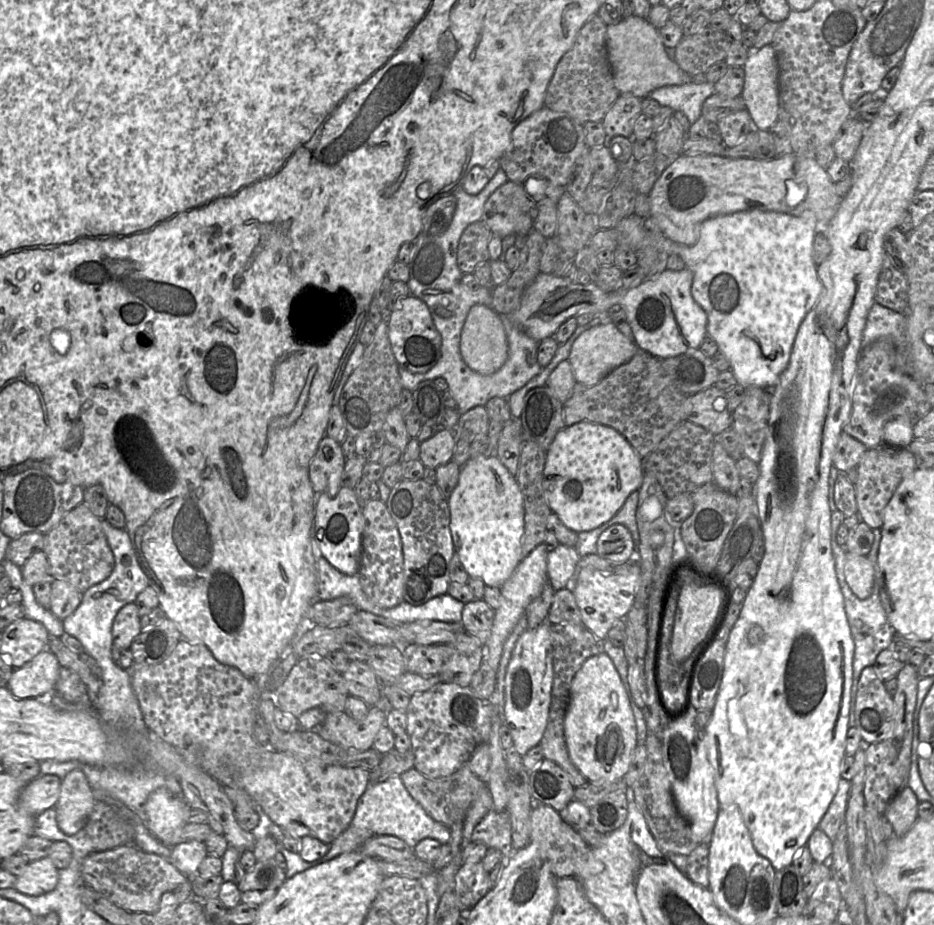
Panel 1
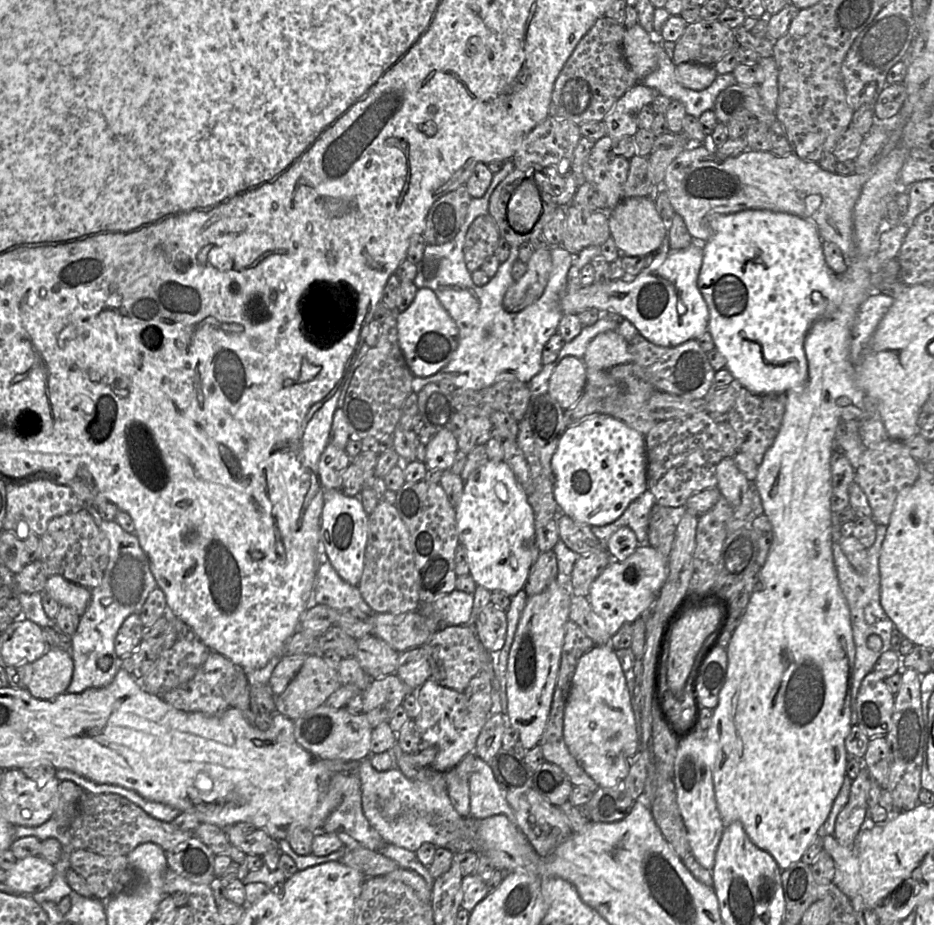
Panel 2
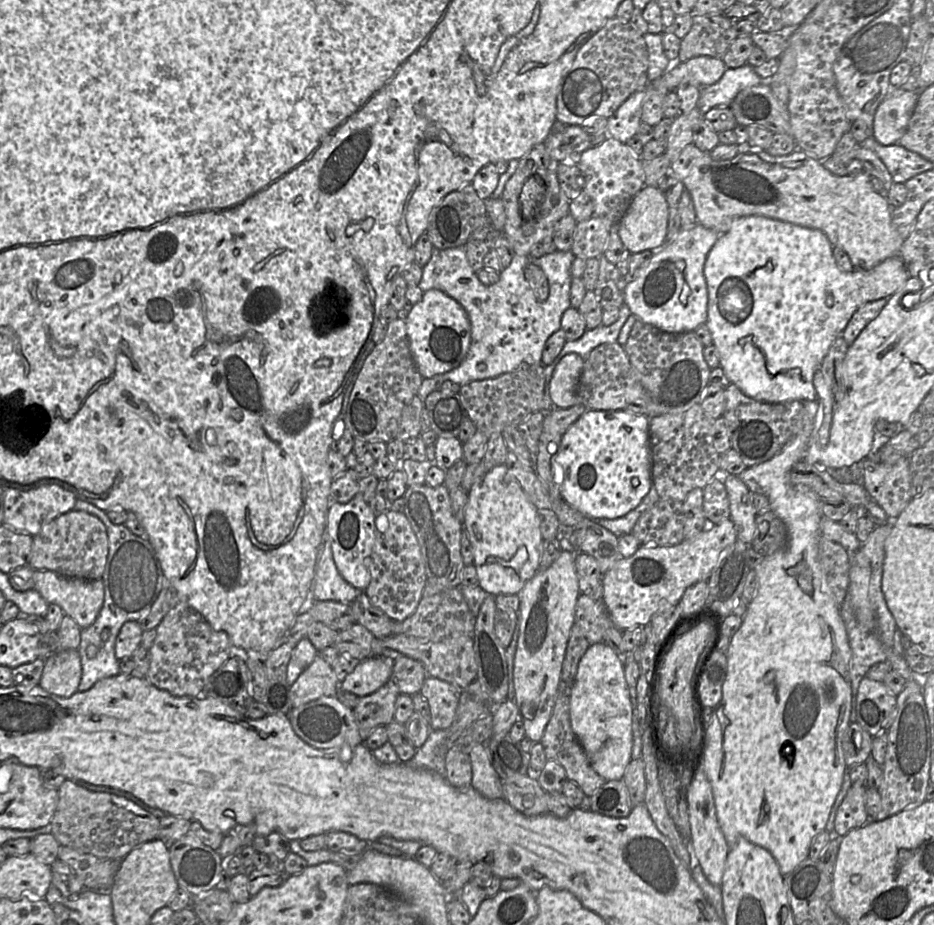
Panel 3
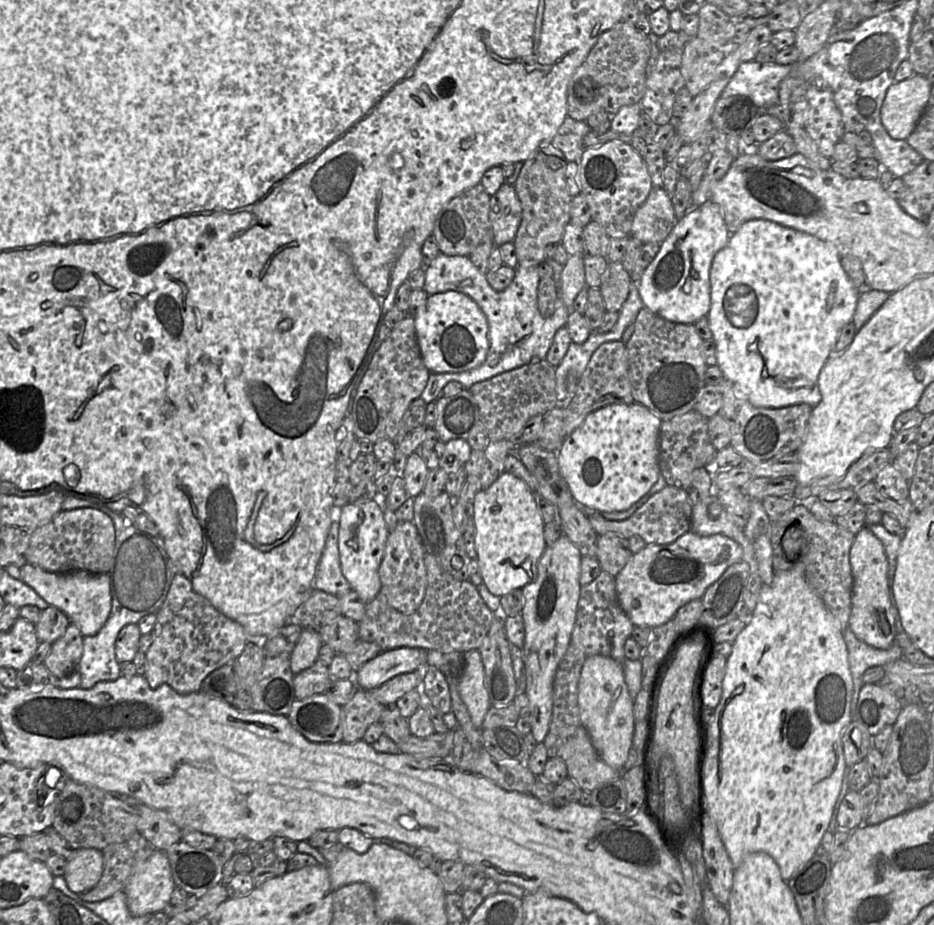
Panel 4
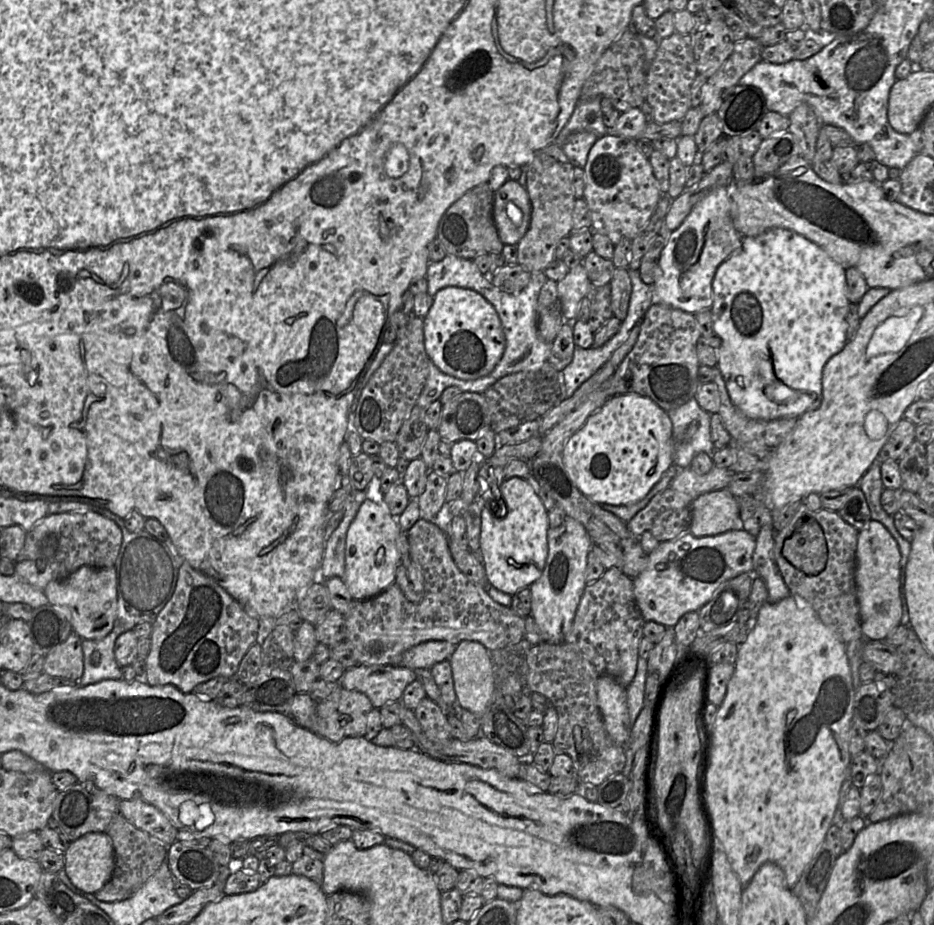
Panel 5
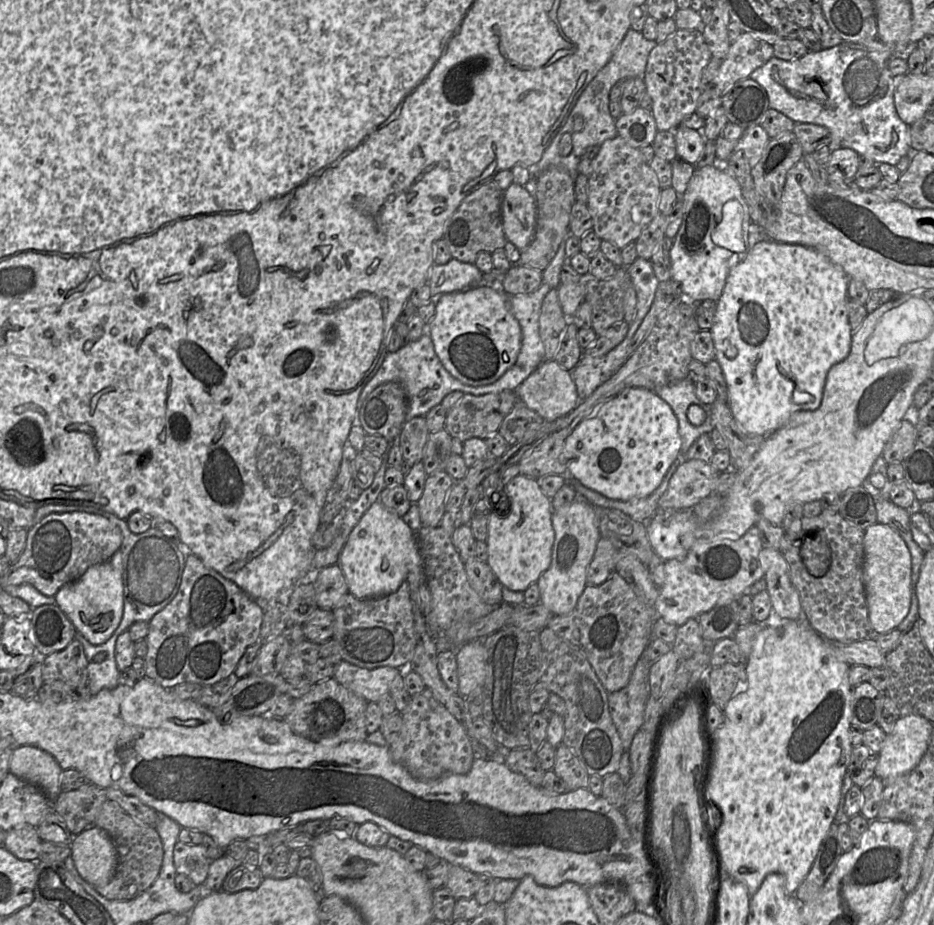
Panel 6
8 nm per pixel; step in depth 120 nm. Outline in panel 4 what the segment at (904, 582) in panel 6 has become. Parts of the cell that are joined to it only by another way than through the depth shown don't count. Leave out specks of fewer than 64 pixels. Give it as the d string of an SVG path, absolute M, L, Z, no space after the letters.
M864 526L857 534L850 550L853 576L849 628L857 638L878 649L888 649L897 633L888 588L888 559L882 542Z

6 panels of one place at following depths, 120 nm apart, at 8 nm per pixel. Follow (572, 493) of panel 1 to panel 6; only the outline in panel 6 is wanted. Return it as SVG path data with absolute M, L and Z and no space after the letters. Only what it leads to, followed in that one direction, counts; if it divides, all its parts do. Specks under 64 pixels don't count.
M641 387L626 388L602 405L594 415L590 415L583 419L577 425L565 440L564 454L567 464L567 474L575 482L579 482L583 486L613 500L643 499L652 494L660 486L673 462L681 455L681 436L679 434L678 420L669 404L667 404L656 392Z

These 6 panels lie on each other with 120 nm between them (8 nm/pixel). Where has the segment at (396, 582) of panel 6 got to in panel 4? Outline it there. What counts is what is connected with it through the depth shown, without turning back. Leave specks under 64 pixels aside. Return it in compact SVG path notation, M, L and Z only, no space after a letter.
M385 498L364 502L349 503L340 510L338 547L341 571L354 590L364 602L370 602L380 592L381 580L379 567L382 562L387 537L387 529L382 503Z

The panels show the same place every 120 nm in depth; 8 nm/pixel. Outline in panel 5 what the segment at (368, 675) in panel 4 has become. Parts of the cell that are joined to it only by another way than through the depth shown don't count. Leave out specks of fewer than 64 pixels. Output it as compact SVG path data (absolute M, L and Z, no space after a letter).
M445 640L422 642L406 650L401 655L400 665L411 670L428 668L443 660L448 660L455 651L457 644Z

